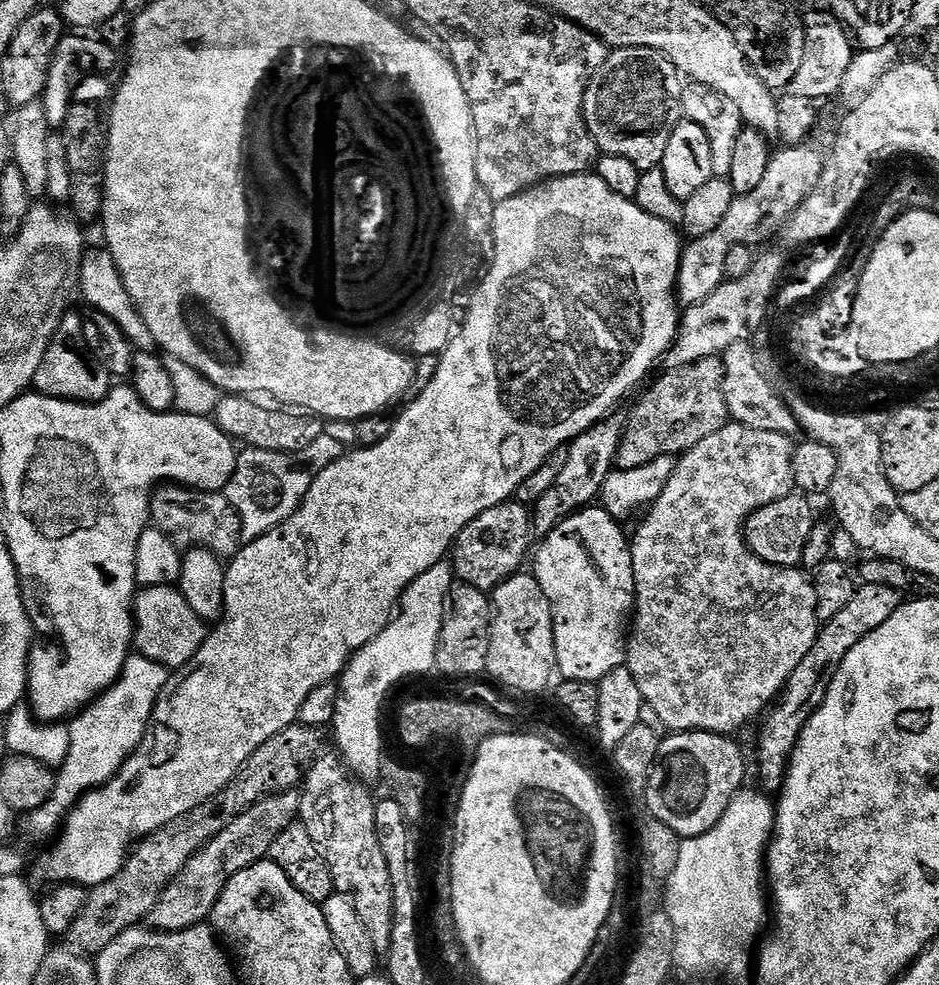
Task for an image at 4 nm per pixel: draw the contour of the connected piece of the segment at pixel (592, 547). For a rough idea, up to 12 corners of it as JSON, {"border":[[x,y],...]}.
{"border":[[603,506],[539,541],[565,680],[625,667],[632,546]]}

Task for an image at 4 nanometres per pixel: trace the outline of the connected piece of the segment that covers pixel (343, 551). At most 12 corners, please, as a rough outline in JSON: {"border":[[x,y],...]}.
{"border":[[595,174],[490,212],[436,373],[226,568],[33,881],[221,792],[676,343]]}

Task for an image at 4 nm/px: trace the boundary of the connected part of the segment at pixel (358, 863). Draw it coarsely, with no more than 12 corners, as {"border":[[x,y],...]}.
{"border":[[339,755],[302,781],[298,820],[377,954],[396,908],[377,797]]}

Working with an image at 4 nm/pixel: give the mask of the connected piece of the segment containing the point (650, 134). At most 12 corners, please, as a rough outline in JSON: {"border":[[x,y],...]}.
{"border":[[618,48],[588,84],[603,155],[660,167],[685,81],[654,49]]}

